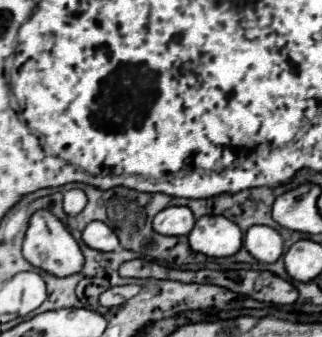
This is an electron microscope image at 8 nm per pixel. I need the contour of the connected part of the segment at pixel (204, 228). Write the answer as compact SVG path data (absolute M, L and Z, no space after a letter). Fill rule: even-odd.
M206 216L196 220L196 226L188 234L190 248L194 252L224 258L232 256L242 246L242 232L228 218Z

